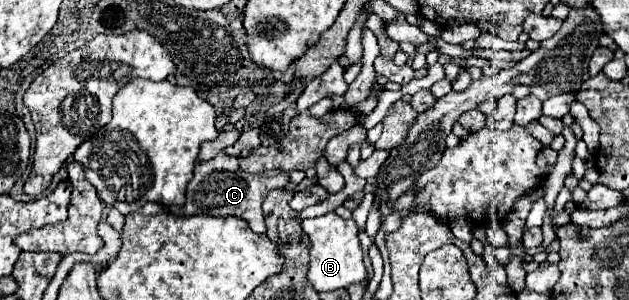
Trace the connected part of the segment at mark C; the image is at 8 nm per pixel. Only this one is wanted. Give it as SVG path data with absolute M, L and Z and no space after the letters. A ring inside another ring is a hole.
M218 154L210 162L198 164L194 168L194 176L186 188L186 204L180 208L172 208L178 216L194 216L194 214L208 214L208 216L238 216L250 224L250 228L258 234L266 232L264 216L262 216L262 202L266 194L274 188L286 186L290 180L288 172L284 170L270 170L262 174L246 174L238 170L238 158Z

